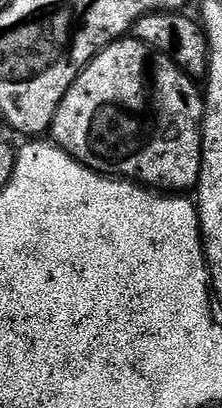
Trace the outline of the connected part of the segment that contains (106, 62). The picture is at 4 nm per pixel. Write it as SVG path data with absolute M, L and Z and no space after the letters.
M131 38L115 40L110 47L102 49L82 69L80 77L70 86L66 98L62 98L50 129L50 139L63 152L70 153L79 164L95 172L101 172L104 176L115 176L139 182L165 194L191 193L191 188L193 191L200 182L200 167L202 166L202 154L204 153L204 98L201 89L196 89L196 84L197 81L193 77L186 75L165 52L156 52L150 46Z

